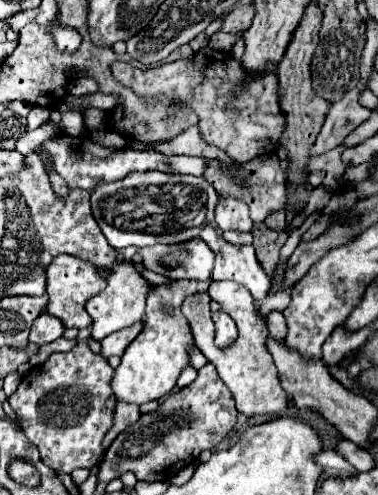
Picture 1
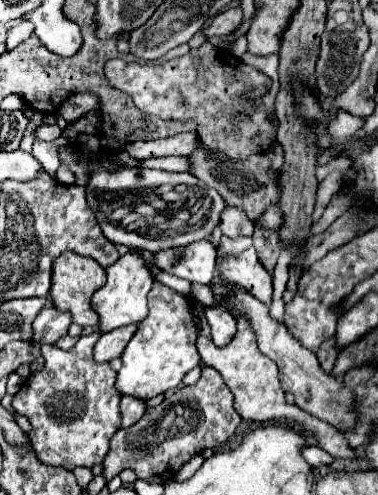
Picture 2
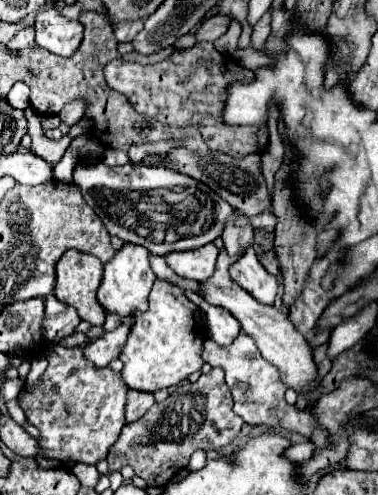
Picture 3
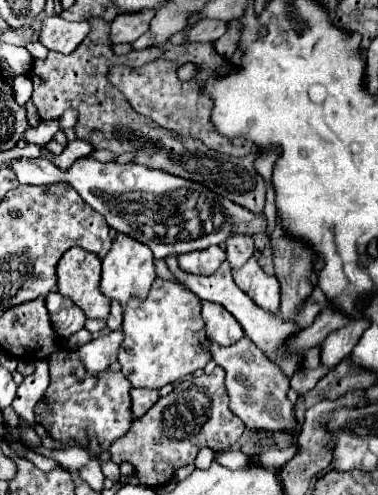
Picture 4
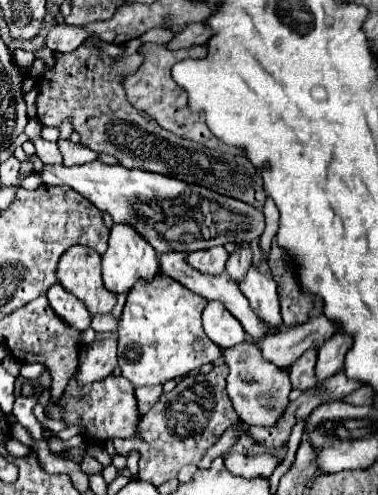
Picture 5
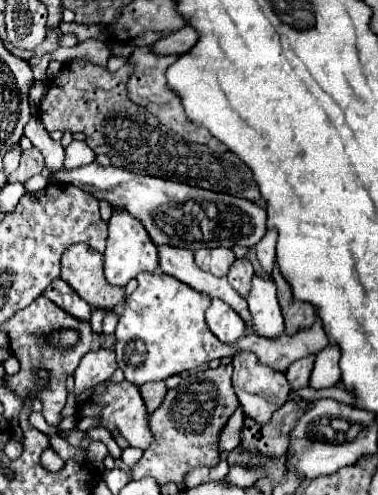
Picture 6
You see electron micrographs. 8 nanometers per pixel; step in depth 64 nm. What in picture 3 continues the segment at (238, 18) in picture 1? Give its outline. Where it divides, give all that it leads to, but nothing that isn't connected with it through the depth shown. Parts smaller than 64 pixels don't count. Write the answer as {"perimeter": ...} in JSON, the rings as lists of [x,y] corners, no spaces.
{"perimeter":[[[216,14],[212,18],[206,18],[194,32],[196,40],[198,42],[214,42],[216,38],[220,38],[228,30],[228,24],[230,24],[230,16]]]}

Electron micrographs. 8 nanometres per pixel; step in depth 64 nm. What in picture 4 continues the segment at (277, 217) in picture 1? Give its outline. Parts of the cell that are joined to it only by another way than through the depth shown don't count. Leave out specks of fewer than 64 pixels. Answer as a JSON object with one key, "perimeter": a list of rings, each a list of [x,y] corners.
{"perimeter":[[[20,158],[12,160],[10,166],[14,168],[20,184],[70,184],[86,204],[106,218],[110,228],[128,232],[132,238],[148,244],[156,258],[166,258],[170,254],[178,256],[184,252],[204,250],[214,244],[224,244],[232,234],[254,236],[266,230],[264,214],[254,214],[248,208],[206,190],[202,184],[192,184],[188,180],[180,180],[178,176],[168,176],[166,172],[150,170],[138,164],[104,164],[94,158],[80,158],[68,170],[60,170],[44,158]]]}

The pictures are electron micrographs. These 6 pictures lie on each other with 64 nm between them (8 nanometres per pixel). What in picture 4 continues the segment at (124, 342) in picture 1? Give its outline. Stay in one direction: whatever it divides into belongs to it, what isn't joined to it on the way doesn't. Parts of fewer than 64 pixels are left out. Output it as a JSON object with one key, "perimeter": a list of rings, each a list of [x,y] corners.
{"perimeter":[[[114,330],[108,336],[100,336],[88,344],[80,346],[78,356],[80,356],[80,362],[84,364],[86,372],[92,376],[106,372],[110,368],[110,364],[116,362],[120,342],[122,342],[122,330]]]}

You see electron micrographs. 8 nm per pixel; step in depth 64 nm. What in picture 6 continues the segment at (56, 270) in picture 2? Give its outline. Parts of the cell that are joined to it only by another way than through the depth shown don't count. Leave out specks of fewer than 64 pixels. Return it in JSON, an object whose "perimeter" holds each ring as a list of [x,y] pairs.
{"perimeter":[[[88,244],[70,246],[64,252],[60,276],[90,306],[112,310],[124,300],[124,286],[112,286],[104,278],[104,256]]]}

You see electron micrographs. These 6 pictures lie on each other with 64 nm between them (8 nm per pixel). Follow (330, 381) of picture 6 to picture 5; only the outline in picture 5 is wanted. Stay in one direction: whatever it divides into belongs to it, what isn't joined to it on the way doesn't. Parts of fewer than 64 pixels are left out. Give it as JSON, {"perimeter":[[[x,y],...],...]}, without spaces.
{"perimeter":[[[334,334],[332,340],[328,340],[320,350],[318,350],[318,362],[316,362],[316,382],[322,384],[324,380],[336,376],[336,372],[342,370],[344,356],[350,348],[350,338],[346,334]]]}

